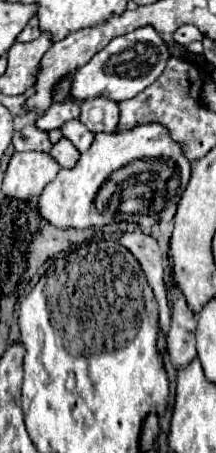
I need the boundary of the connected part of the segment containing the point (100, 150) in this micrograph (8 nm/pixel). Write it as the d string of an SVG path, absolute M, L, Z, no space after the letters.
M146 123L146 125L136 125L130 131L124 133L98 133L90 145L88 151L84 151L76 163L76 167L72 169L60 169L60 173L56 175L54 181L50 181L40 199L38 199L38 213L40 217L44 217L44 221L48 221L50 225L58 227L58 229L86 229L86 227L102 227L106 225L106 219L102 217L94 217L92 219L92 203L94 197L98 193L98 189L102 187L102 183L108 179L110 173L118 171L120 167L136 161L136 159L160 159L160 161L172 161L174 163L174 171L178 175L178 185L174 187L174 197L172 199L164 199L162 207L158 209L156 221L166 219L170 221L176 213L178 207L178 199L180 193L186 189L188 177L190 177L190 161L182 155L180 145L174 143L168 135L168 131L158 125L158 123Z

